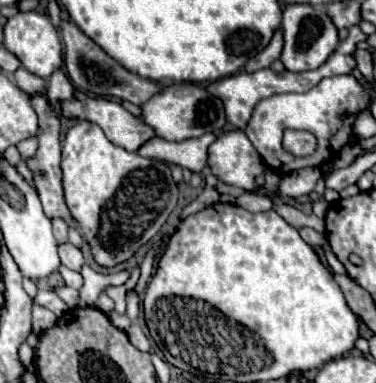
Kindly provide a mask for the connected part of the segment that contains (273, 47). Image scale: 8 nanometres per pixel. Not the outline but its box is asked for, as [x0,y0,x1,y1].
[245,29,283,71]

